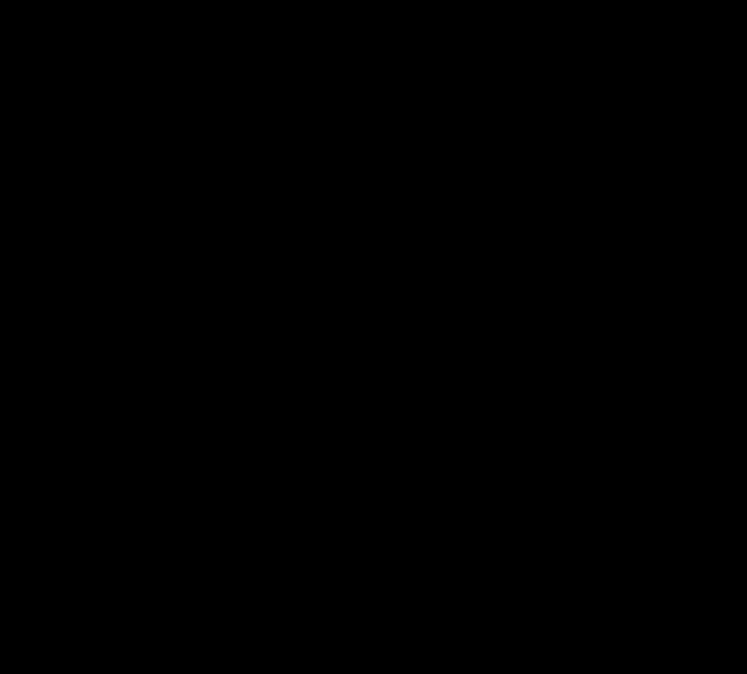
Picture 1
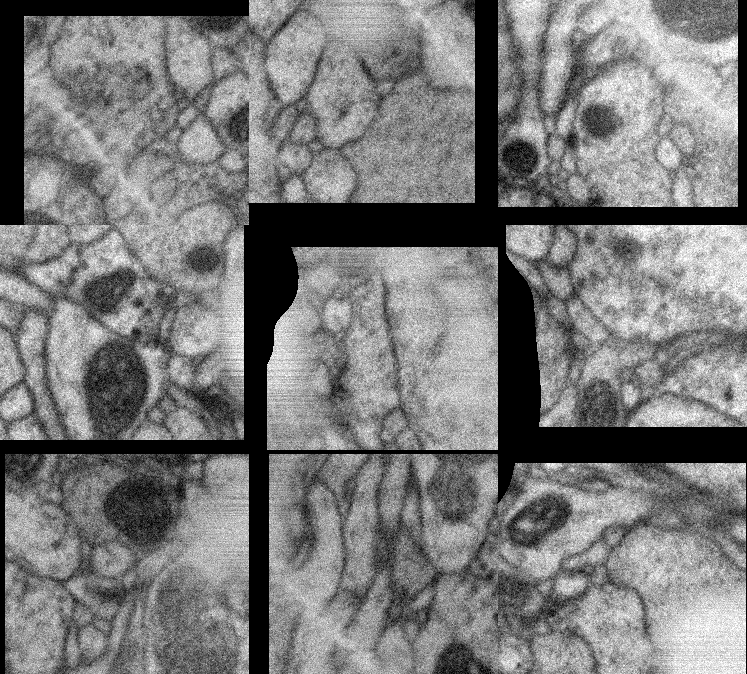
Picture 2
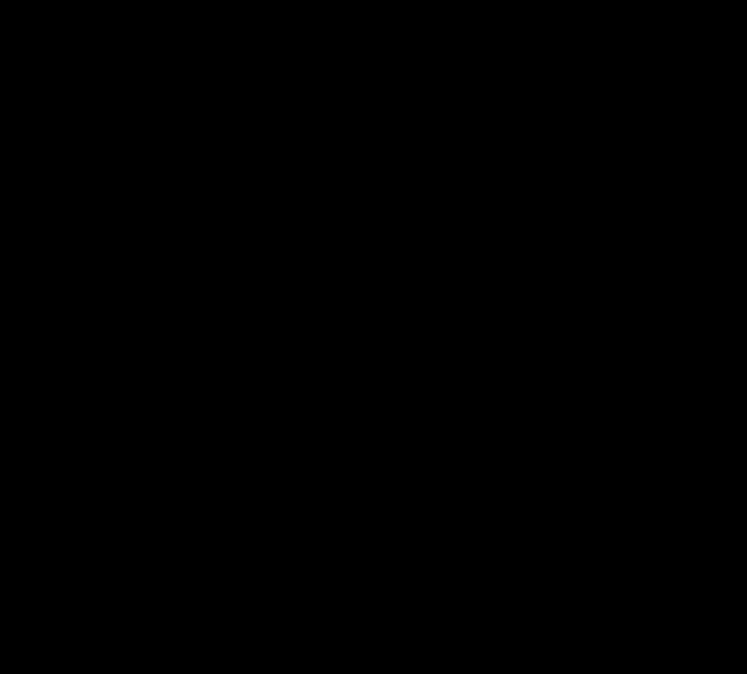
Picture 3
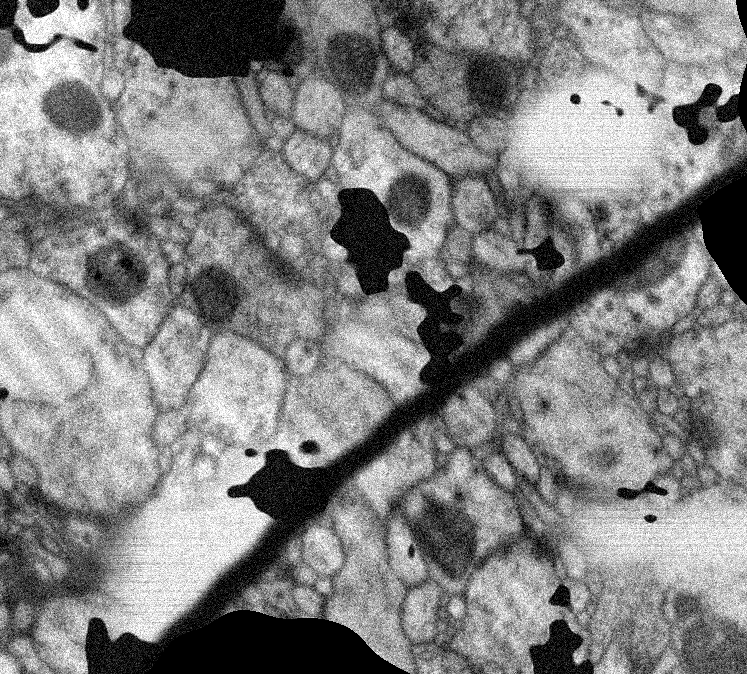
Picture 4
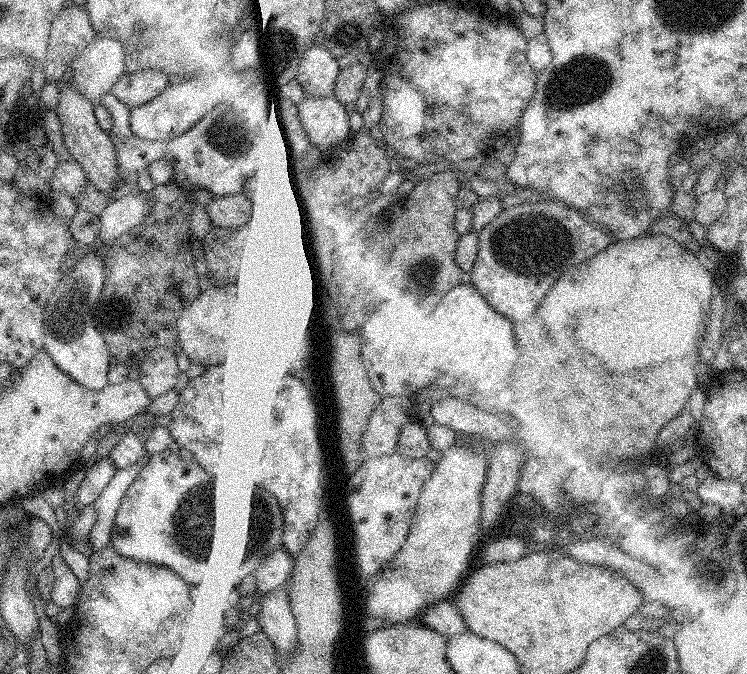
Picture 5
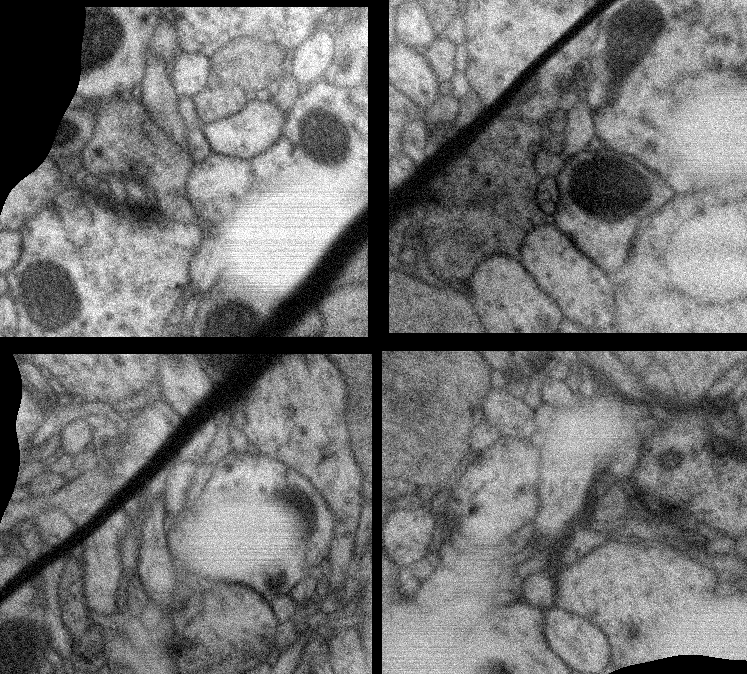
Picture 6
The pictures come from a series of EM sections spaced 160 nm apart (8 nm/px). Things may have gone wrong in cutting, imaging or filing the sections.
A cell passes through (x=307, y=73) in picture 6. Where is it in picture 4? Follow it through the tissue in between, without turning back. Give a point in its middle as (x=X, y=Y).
(x=400, y=50)

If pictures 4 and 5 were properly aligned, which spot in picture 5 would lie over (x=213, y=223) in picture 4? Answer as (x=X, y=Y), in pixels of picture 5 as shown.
(x=429, y=199)

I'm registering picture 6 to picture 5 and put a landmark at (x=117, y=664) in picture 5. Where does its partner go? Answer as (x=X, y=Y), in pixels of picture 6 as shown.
(x=207, y=671)

